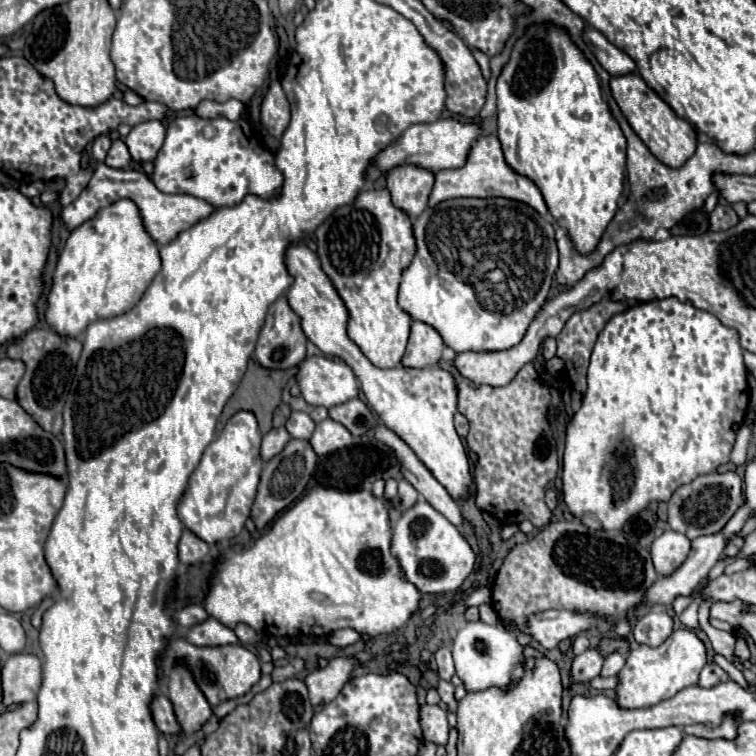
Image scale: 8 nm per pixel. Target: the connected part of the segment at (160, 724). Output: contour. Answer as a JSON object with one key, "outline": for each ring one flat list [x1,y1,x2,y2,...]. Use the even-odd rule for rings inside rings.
{"outline":[[157,694,151,702,151,716,159,732,163,734,179,734,179,724,173,714,173,706,167,696]]}

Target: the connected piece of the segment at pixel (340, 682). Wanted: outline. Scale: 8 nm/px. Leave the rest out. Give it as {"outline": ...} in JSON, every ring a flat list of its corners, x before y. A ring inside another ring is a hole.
{"outline":[[333,658,325,668,311,672,305,678,305,686,309,688,311,704,317,708,337,698,345,682,349,680,349,672,353,670,353,658]]}

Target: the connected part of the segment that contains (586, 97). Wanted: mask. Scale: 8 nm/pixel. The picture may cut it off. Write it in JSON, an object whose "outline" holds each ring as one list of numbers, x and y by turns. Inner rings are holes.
{"outline":[[553,24,529,26,511,52,509,64,497,80,497,116,499,140,505,162,517,174,535,182,557,226,569,232,569,238,579,254,591,254,607,230,607,222,619,208,625,180,625,136,601,98,599,78,593,66,569,40,567,32]]}

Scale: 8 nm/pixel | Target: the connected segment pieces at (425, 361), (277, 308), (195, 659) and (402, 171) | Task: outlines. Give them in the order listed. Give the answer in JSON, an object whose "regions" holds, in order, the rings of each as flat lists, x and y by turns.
{"regions":[[[413,322,401,366,407,366,407,368,435,366,443,348,445,344,441,336,431,326,423,322]],[[281,296,269,308,265,326,259,332,259,340,257,340,257,348,255,348,253,360,259,366,267,368,267,370,287,370,287,368,293,368,293,366,297,366,299,362,305,360,305,344,307,344,307,338,305,338,305,334,301,330,299,318,289,308,285,296]],[[171,636,165,650,159,654,157,658,159,668,165,666,165,662,171,662,173,666,181,664,187,670,191,670,191,676,195,678,195,684,199,686,199,690,203,692,203,696,207,698,207,702,217,708,221,702,237,698,247,694,261,678,261,668,259,668,259,660,253,652,249,652,247,648,243,648,241,644,229,644,229,646,213,646,213,648,201,648,201,646,193,646,191,642,187,642,185,638,177,638]],[[397,166,387,174,387,190,393,206,415,220,427,206,433,188,433,174,417,166]]]}

